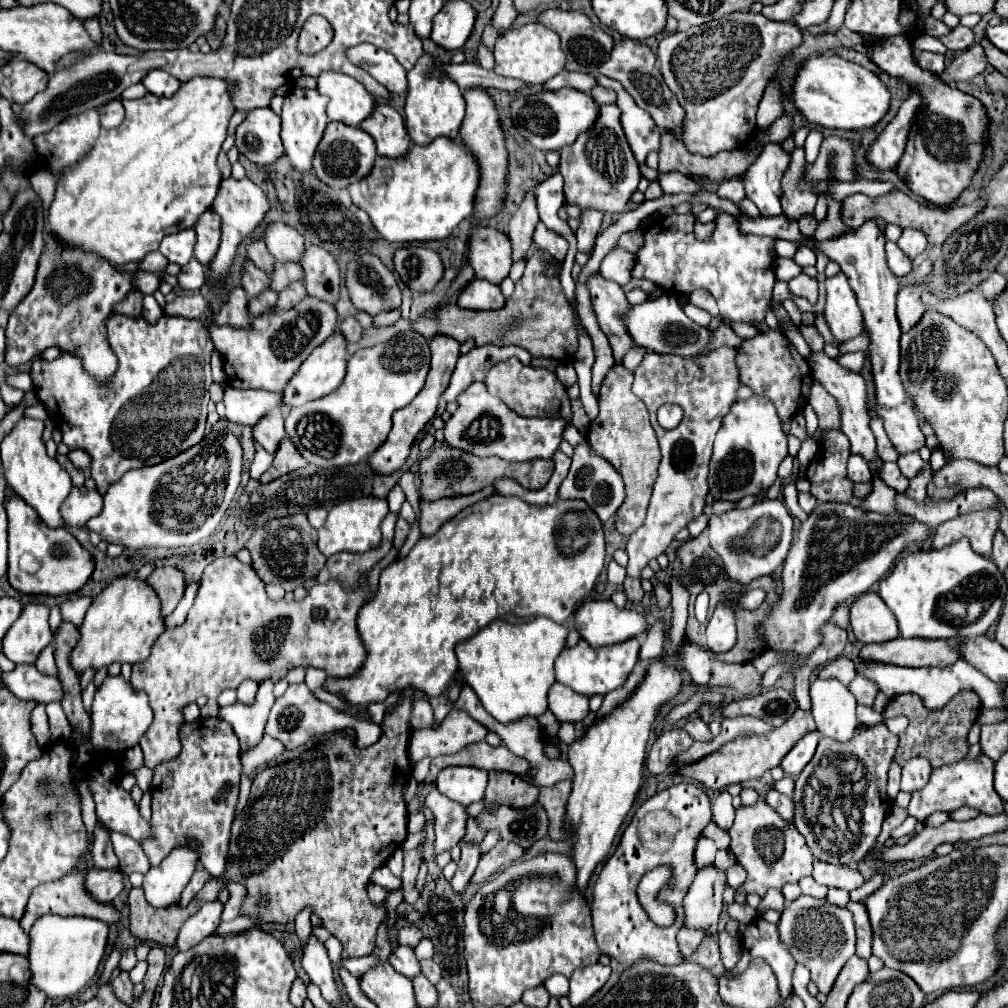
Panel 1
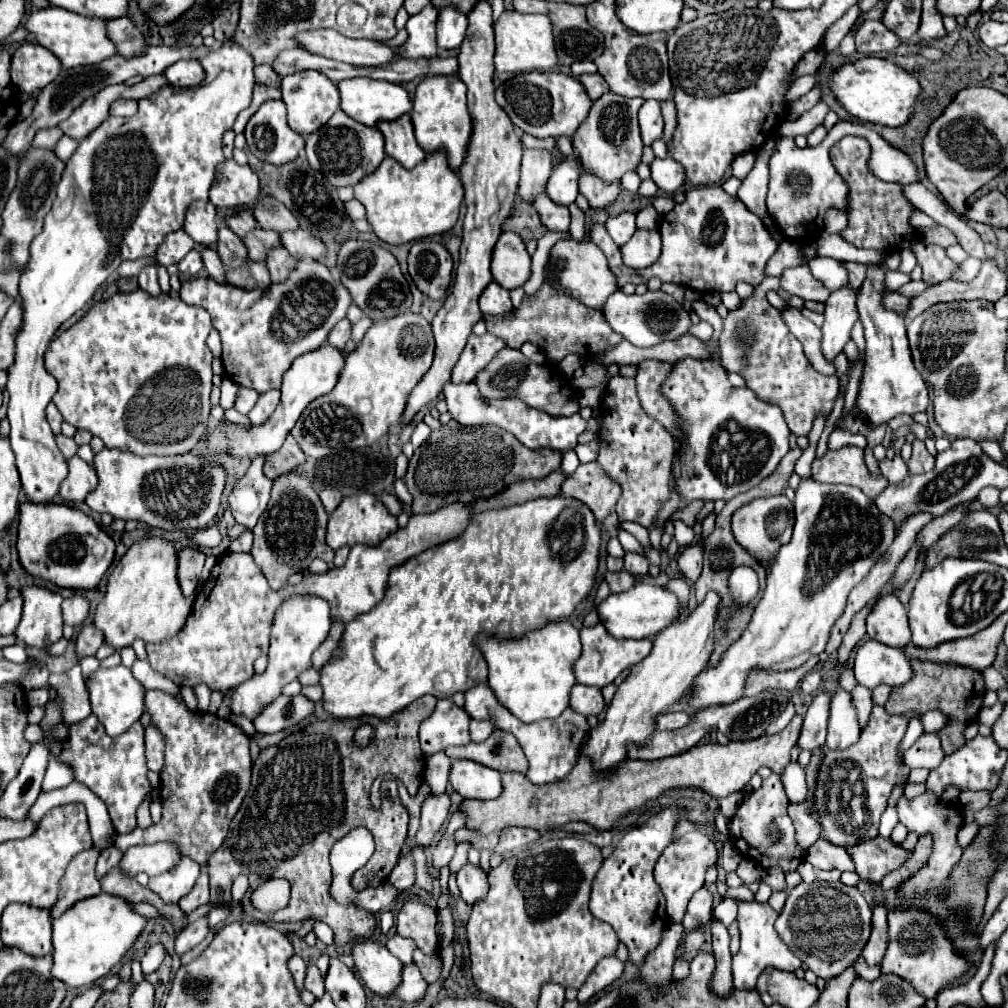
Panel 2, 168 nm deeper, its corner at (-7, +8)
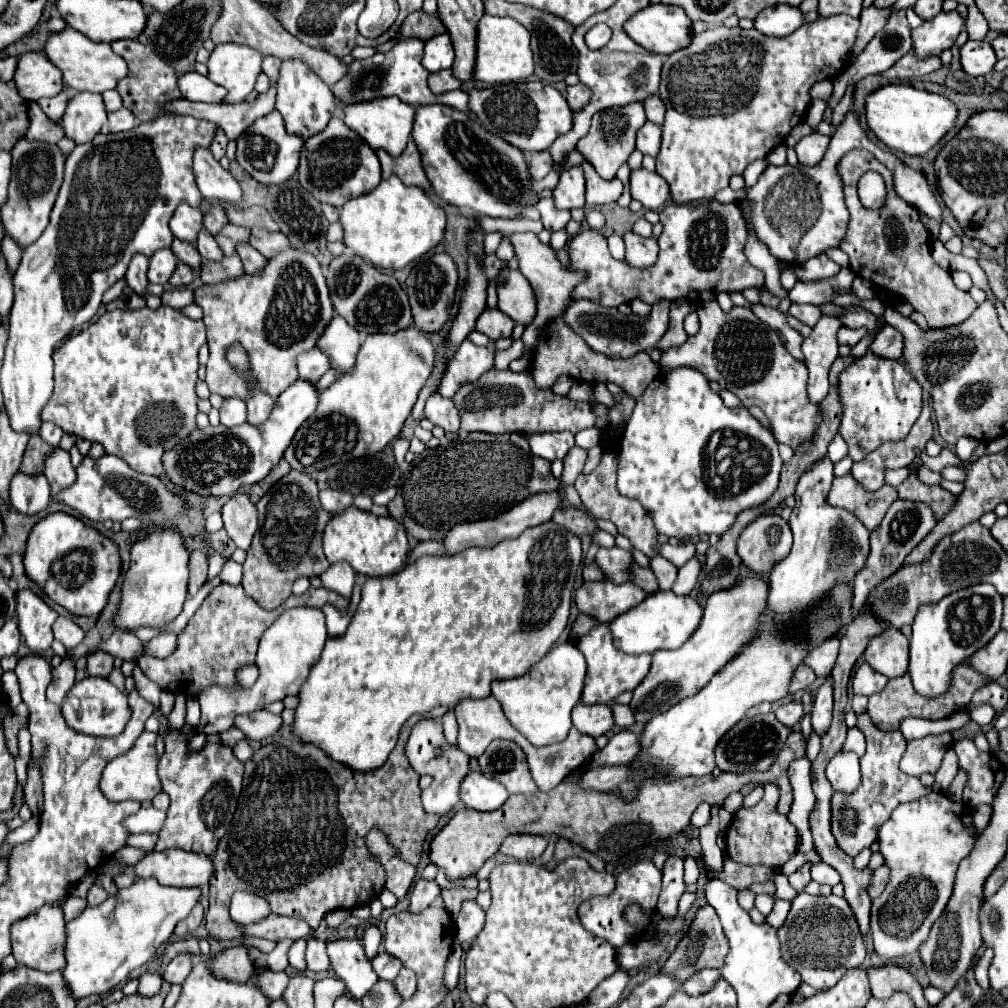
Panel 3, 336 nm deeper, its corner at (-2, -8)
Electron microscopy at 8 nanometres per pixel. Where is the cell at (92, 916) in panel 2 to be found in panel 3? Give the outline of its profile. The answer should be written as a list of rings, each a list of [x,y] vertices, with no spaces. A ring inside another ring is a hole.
[[[137,880],[131,888],[123,888],[119,890],[117,898],[109,896],[109,900],[105,900],[99,906],[87,906],[75,920],[67,922],[65,926],[65,968],[61,970],[65,984],[69,988],[69,994],[79,1000],[79,998],[87,998],[93,994],[107,994],[113,988],[117,988],[123,980],[127,980],[127,976],[149,962],[149,958],[157,952],[157,948],[161,944],[165,944],[171,934],[173,928],[179,920],[187,918],[189,912],[193,910],[193,906],[199,902],[199,888],[173,888],[173,886],[161,886],[157,880]]]

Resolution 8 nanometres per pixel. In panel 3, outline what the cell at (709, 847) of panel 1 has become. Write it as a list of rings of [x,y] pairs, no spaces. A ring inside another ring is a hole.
[[[669,856],[663,866],[663,886],[659,894],[657,912],[661,916],[675,916],[677,904],[683,892],[687,890],[687,884],[683,880],[683,858]]]

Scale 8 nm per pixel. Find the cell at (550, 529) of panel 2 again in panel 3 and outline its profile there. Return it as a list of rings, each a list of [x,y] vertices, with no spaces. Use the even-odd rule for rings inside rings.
[[[553,520],[527,528],[521,536],[513,540],[501,540],[493,548],[467,548],[451,558],[443,556],[423,556],[417,562],[405,566],[397,576],[385,576],[385,580],[367,580],[361,592],[361,602],[357,606],[355,616],[351,618],[351,624],[347,632],[341,638],[329,638],[325,642],[321,660],[311,668],[311,674],[307,682],[303,684],[299,692],[299,706],[295,708],[295,724],[293,730],[299,736],[299,740],[311,742],[319,746],[323,752],[327,752],[333,760],[339,760],[347,764],[353,770],[373,770],[379,768],[393,746],[397,744],[397,734],[403,726],[403,722],[411,714],[421,714],[425,718],[439,720],[445,712],[453,710],[459,700],[465,698],[485,698],[489,696],[489,684],[493,680],[503,678],[515,678],[529,672],[529,668],[539,662],[551,646],[557,642],[561,632],[567,628],[569,622],[569,608],[571,608],[571,594],[573,584],[577,578],[577,572],[581,570],[581,538],[573,536],[571,532],[565,532],[559,524],[553,524]]]

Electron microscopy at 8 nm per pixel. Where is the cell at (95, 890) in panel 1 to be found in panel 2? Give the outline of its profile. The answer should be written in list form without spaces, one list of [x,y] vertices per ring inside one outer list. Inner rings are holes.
[[[158,842],[152,846],[134,846],[130,852],[122,856],[120,870],[136,876],[138,872],[146,872],[148,876],[158,876],[174,868],[182,860],[180,848],[174,842]]]

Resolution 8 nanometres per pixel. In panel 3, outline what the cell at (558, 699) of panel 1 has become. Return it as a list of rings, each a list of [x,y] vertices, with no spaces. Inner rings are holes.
[[[577,704],[577,708],[573,708],[571,712],[571,718],[573,718],[573,726],[579,732],[593,736],[593,738],[613,728],[613,716],[611,716],[609,704],[595,704],[595,706]]]

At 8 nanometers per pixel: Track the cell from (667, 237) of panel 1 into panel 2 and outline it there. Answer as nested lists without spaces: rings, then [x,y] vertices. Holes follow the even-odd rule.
[[[708,186],[706,190],[702,188],[692,188],[690,192],[686,192],[686,200],[678,206],[674,206],[674,210],[670,214],[664,214],[660,218],[660,234],[662,234],[662,254],[660,258],[648,266],[648,268],[631,269],[627,267],[623,261],[620,247],[617,246],[609,236],[604,224],[592,224],[590,228],[590,240],[602,248],[608,265],[614,276],[616,276],[616,284],[618,288],[622,288],[624,284],[632,282],[632,284],[648,284],[650,278],[660,278],[662,282],[674,282],[674,284],[682,284],[690,290],[698,290],[698,292],[732,292],[736,282],[746,282],[752,286],[758,286],[764,280],[764,266],[770,260],[770,256],[776,252],[780,238],[772,232],[768,232],[768,228],[762,224],[762,220],[758,220],[758,216],[754,216],[736,196],[730,196],[722,190],[722,186]]]

